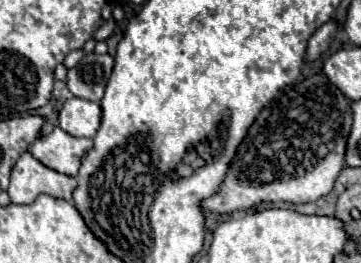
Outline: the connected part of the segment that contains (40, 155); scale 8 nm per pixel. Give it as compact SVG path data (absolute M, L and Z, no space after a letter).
M55 126L51 134L37 138L29 152L47 168L67 176L75 176L81 166L81 158L91 148L93 148L91 138L75 138L61 130L59 126Z

